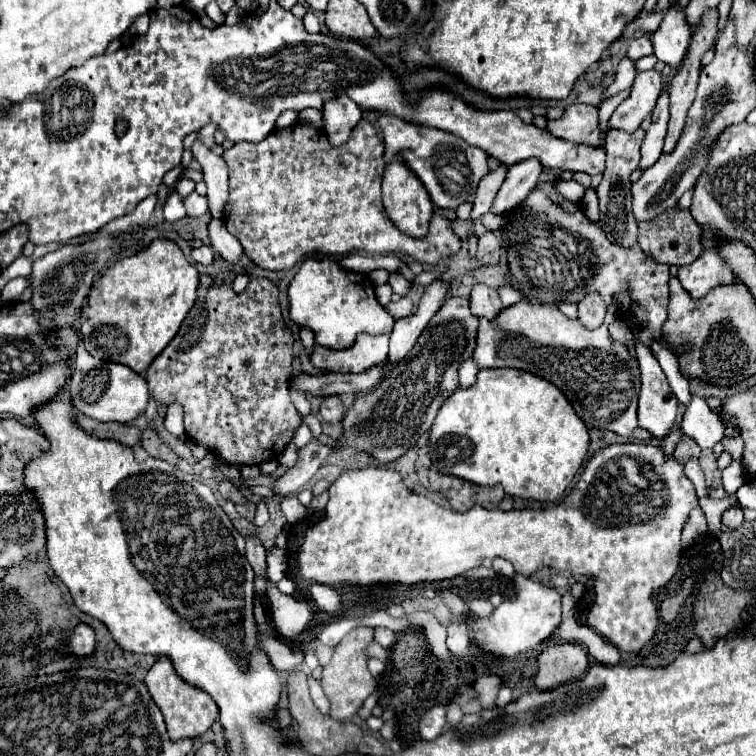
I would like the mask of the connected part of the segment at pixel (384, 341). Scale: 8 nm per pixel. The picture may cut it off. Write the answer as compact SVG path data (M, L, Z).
M360 333L356 343L348 349L328 349L316 345L312 351L312 363L324 371L340 371L340 373L362 373L388 355L388 335L372 337Z

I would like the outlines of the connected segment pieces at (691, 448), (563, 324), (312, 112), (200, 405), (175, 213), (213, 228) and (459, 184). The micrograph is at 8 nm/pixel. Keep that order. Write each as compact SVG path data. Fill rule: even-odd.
M684 435L680 441L678 441L678 445L676 445L676 459L678 459L678 463L682 465L688 457L698 457L700 455L700 447L694 443L694 441L690 441L690 437L688 435Z
M526 299L518 301L516 305L504 309L494 317L494 321L480 319L478 335L476 335L476 349L472 353L472 361L478 369L484 367L516 367L522 371L530 371L542 379L554 383L574 405L576 413L588 425L588 429L600 427L614 431L622 437L630 437L632 431L638 427L636 419L636 401L640 393L640 371L634 355L630 355L628 347L614 341L608 335L606 325L602 329L584 329L580 321L568 319L556 305L532 305Z
M304 109L298 113L298 123L300 125L316 125L316 129L324 129L322 113L318 109Z
M254 277L240 295L230 283L210 285L204 301L194 305L176 337L146 369L146 381L156 403L166 407L172 403L182 405L184 429L194 443L204 445L228 465L262 465L284 453L302 423L302 415L288 397L288 379L294 361L292 349L294 337L282 319L278 287L270 279Z
M172 193L172 195L168 197L168 201L164 203L164 219L166 219L168 223L174 223L174 221L178 221L178 219L182 219L182 217L186 217L182 199L180 199L176 193Z
M212 219L208 225L211 246L228 261L236 263L242 255L242 246L238 239L230 234L222 219Z
M378 113L374 125L382 131L384 137L384 145L386 145L384 159L390 161L396 153L400 153L402 159L408 163L408 167L424 183L428 195L438 207L456 209L460 203L474 199L478 181L488 173L488 155L482 149L464 143L464 139L448 131L408 123L388 113Z

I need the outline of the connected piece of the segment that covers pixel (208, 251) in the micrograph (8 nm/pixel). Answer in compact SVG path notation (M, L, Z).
M200 247L200 249L192 249L192 259L196 263L212 263L214 261L214 253L212 253L212 247Z

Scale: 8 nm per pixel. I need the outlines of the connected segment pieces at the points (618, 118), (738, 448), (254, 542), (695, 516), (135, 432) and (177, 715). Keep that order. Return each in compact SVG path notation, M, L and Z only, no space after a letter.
M654 69L640 71L634 79L628 99L624 99L610 117L608 127L624 129L628 133L636 131L640 123L654 111L656 99L662 91L662 75Z
M724 436L721 442L724 446L724 451L731 455L732 460L741 459L744 448L744 442L741 437L729 438Z
M256 533L246 537L246 559L250 561L250 565L252 565L256 575L268 579L268 573L266 573L266 549L260 543Z
M696 507L692 513L690 513L690 519L682 531L682 545L684 547L690 547L694 543L694 539L700 539L702 535L708 533L708 525L706 525L706 517L702 513L700 507Z
M80 413L76 415L76 425L94 437L118 441L122 445L132 447L140 441L140 429L136 429L136 427L128 427L128 425L120 425L120 423L100 423L100 421L84 417Z
M158 657L156 663L150 667L150 671L146 673L144 679L154 703L160 707L166 727L168 727L168 735L172 737L172 741L178 739L194 739L198 735L202 735L204 731L208 731L212 727L212 723L218 719L218 705L212 701L212 697L208 697L208 693L204 693L204 689L194 689L194 685L184 683L172 661L168 661L166 657Z

